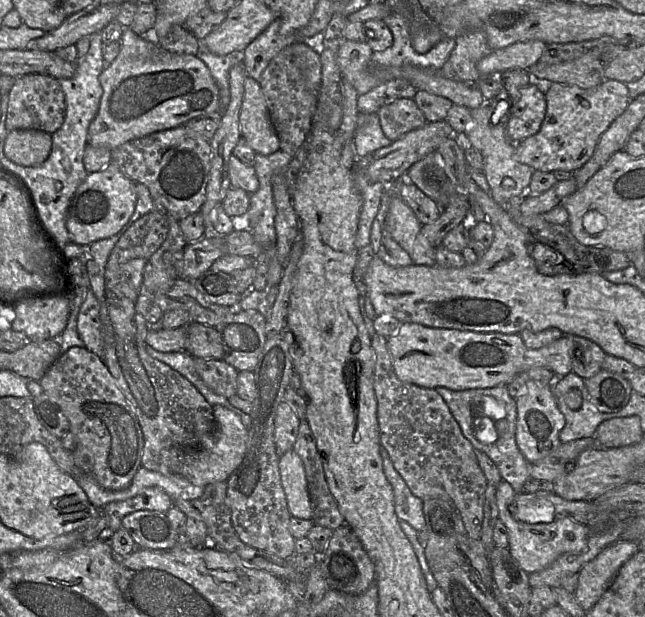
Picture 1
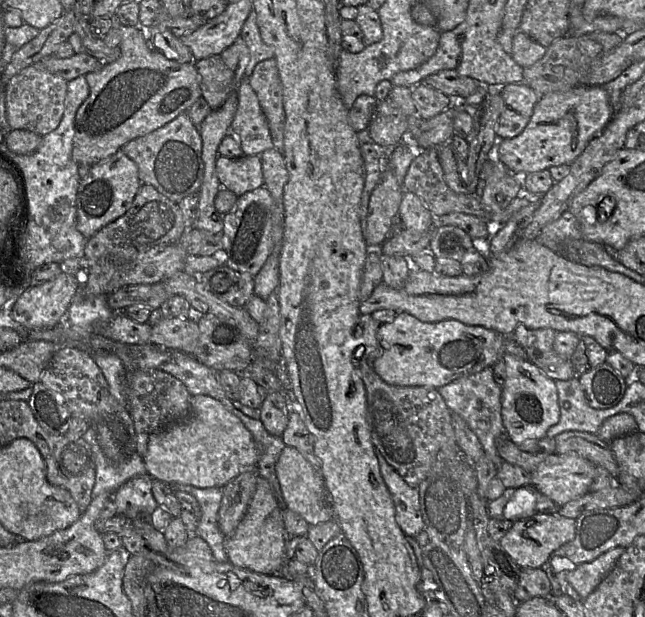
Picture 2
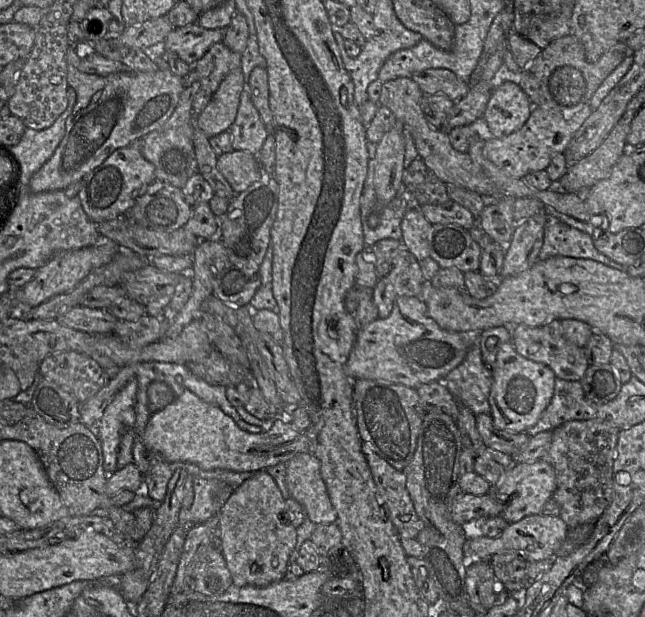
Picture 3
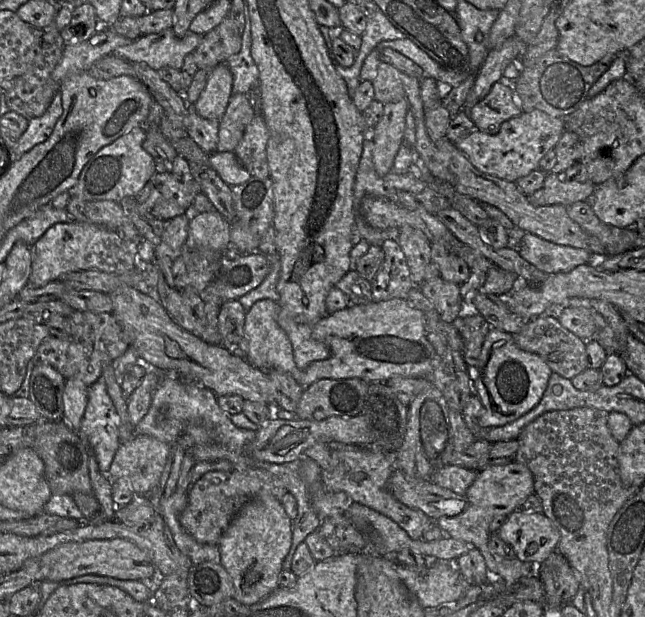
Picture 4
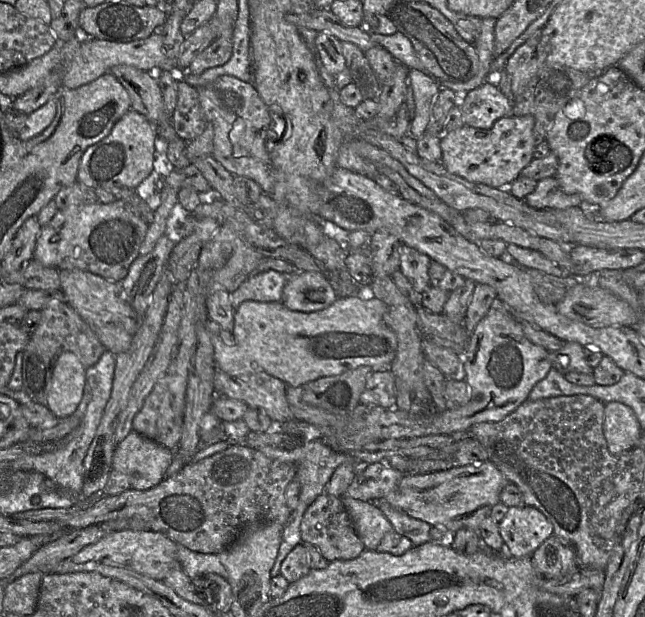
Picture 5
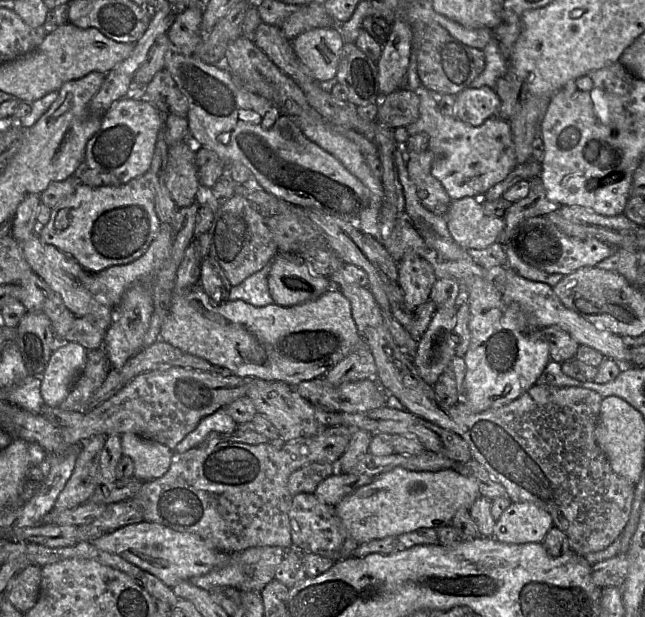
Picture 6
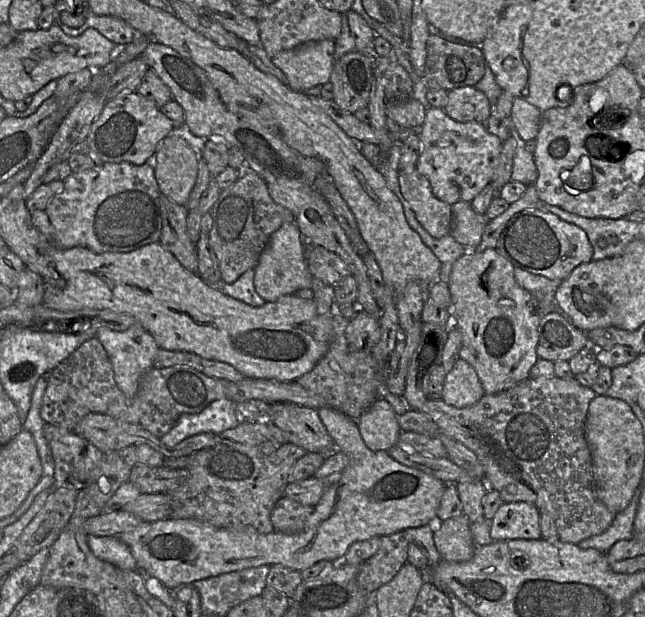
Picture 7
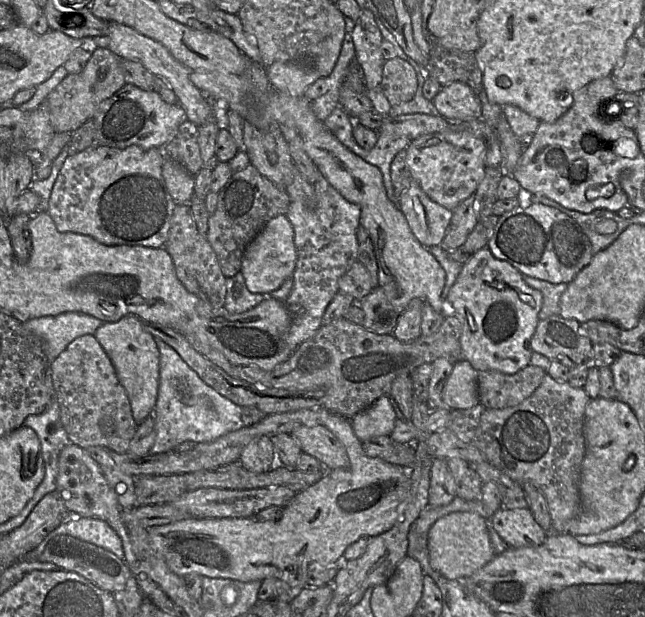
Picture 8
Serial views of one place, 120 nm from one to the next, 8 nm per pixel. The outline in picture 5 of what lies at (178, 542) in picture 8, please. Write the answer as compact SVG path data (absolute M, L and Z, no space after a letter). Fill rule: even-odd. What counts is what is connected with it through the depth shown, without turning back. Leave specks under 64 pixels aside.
M487 460L431 473L405 473L397 487L380 499L384 499L392 507L405 512L412 518L427 522L431 526L444 527L452 534L462 528L472 529L478 534L480 523L487 515L490 515L493 506L500 503L500 492L508 483L510 482L497 467ZM153 530L110 532L98 541L85 546L69 559L77 564L97 561L110 566L122 567L160 581L166 578L171 569L178 566L177 543L165 534Z

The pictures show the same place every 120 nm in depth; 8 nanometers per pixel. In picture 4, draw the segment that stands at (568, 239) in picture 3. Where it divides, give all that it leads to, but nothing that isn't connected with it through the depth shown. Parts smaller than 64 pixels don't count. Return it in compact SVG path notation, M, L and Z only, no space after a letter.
M526 233L522 238L518 253L528 263L547 274L568 272L585 263L596 266L594 255L590 252L555 244L531 233Z

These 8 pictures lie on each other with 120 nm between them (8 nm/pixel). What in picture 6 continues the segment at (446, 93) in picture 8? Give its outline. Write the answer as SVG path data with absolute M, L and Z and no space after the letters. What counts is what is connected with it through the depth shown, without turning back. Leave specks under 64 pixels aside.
M466 88L455 96L453 117L471 126L480 126L487 119L497 116L500 104L494 88Z

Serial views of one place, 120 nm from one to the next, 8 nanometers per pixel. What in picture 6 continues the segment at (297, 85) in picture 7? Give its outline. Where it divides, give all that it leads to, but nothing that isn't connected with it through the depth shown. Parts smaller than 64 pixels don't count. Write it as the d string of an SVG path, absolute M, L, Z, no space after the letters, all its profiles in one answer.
M338 27L310 29L290 41L299 60L317 81L327 81L336 76L345 44Z

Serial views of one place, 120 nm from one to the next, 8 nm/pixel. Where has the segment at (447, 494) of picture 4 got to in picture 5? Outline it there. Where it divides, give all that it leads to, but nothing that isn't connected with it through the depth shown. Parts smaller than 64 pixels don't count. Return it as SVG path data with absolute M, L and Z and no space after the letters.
M386 459L370 463L355 474L344 496L361 501L383 498L397 487L404 474L390 466Z

